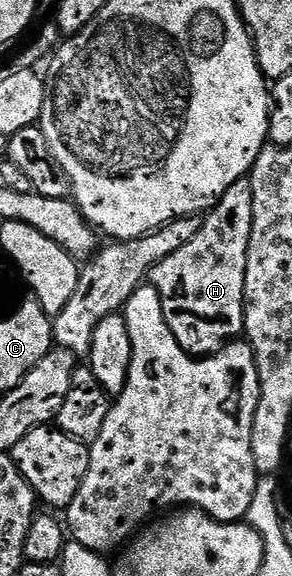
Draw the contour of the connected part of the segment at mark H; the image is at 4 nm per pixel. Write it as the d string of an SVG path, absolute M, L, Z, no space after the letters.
M244 179L219 196L215 208L203 217L201 231L185 247L151 269L149 284L159 292L169 331L190 357L209 357L244 336L245 263L252 235L253 187Z

